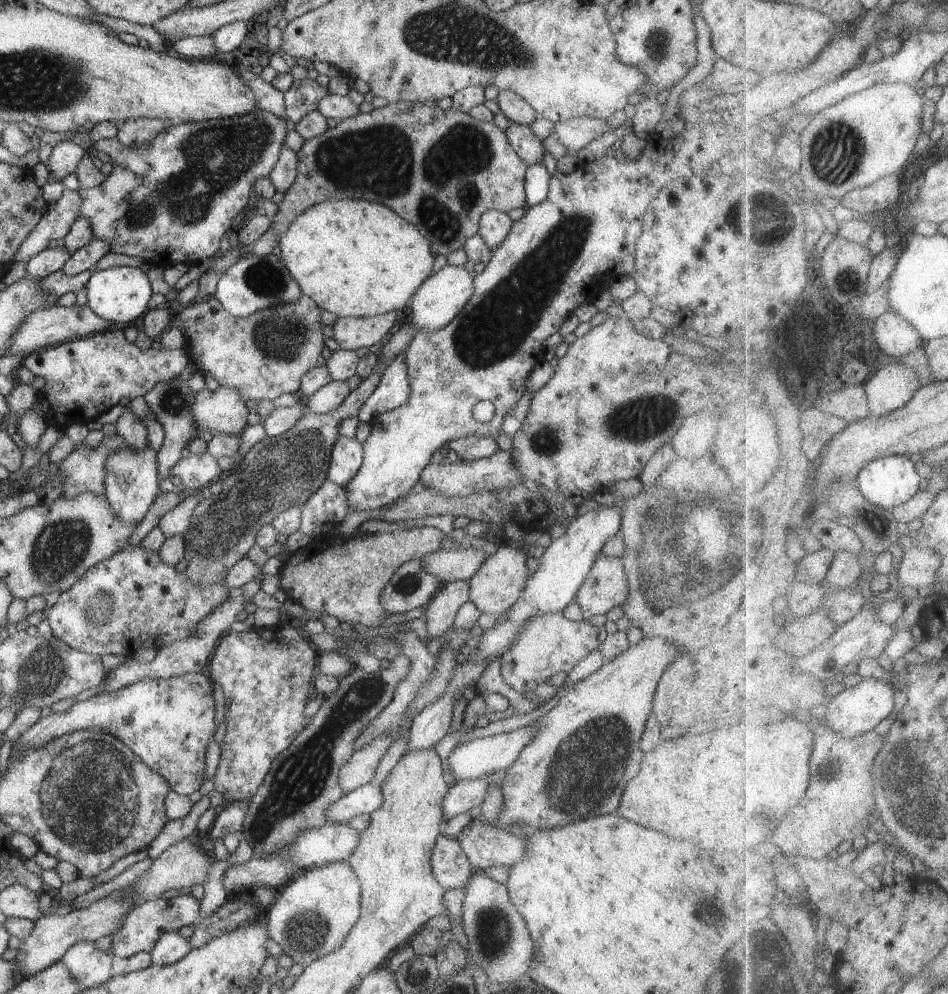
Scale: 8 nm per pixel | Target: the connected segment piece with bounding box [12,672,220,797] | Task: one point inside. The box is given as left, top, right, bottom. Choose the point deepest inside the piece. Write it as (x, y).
(167, 723)

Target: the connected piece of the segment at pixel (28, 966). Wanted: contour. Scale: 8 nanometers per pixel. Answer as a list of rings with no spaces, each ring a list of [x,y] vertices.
[[[115,890],[110,895],[92,902],[89,907],[85,909],[79,909],[70,911],[64,916],[57,917],[56,915],[48,914],[48,916],[40,917],[34,925],[30,936],[27,936],[20,946],[20,953],[15,962],[15,973],[20,973],[23,978],[30,978],[33,974],[45,971],[51,964],[61,960],[62,956],[66,954],[66,951],[73,947],[77,942],[85,940],[95,941],[101,936],[114,934],[117,930],[120,930],[123,920],[126,915],[140,902],[137,902],[137,898],[133,895],[132,891]]]

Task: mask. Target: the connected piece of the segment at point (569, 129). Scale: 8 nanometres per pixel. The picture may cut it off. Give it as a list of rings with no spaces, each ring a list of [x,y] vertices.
[[[576,117],[555,123],[552,131],[557,134],[558,141],[567,149],[574,148],[578,151],[612,129],[608,127],[606,119]]]

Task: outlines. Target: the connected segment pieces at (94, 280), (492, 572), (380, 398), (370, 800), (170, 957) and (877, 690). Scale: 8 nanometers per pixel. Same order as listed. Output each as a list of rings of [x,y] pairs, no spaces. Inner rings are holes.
[[[114,267],[99,270],[90,277],[85,288],[90,310],[112,324],[116,322],[128,324],[142,316],[149,308],[148,302],[153,294],[150,279],[138,267]]]
[[[498,546],[492,556],[486,557],[481,567],[467,581],[470,587],[469,599],[476,605],[481,613],[499,615],[509,608],[520,598],[523,588],[526,586],[531,573],[526,567],[530,558],[526,551],[514,546]]]
[[[398,353],[383,370],[380,384],[360,407],[360,421],[372,421],[380,413],[401,407],[410,396],[405,354]]]
[[[372,783],[355,788],[342,795],[327,812],[331,823],[346,823],[358,815],[371,815],[383,803],[381,787]]]
[[[178,932],[161,933],[161,937],[150,952],[154,965],[173,965],[193,949],[189,943],[189,938],[181,936]]]
[[[888,676],[880,678],[866,678],[860,684],[846,689],[832,704],[828,706],[828,716],[830,716],[830,726],[834,730],[841,732],[845,737],[855,737],[861,734],[874,731],[874,728],[892,716],[896,708],[896,698],[898,689]]]

